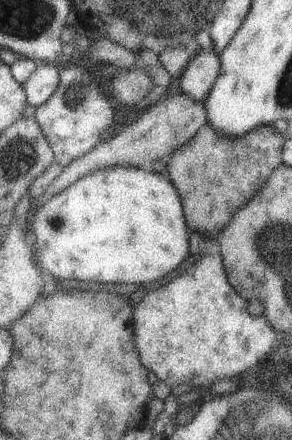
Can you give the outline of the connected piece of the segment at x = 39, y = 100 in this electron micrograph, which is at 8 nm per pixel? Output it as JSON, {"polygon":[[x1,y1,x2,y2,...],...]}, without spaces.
{"polygon":[[42,63,26,85,32,111,36,111,47,102,50,102,56,96,61,82,61,64]]}

